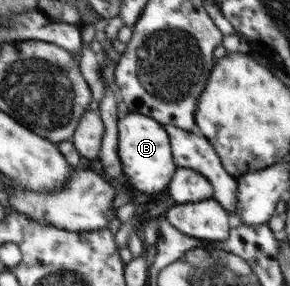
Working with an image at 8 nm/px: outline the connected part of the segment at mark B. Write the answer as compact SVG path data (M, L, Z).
M130 112L119 115L117 126L119 156L128 183L142 193L166 191L178 167L174 163L170 138L164 126L150 116Z

